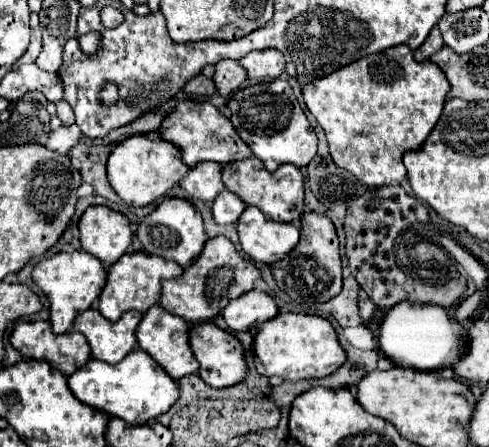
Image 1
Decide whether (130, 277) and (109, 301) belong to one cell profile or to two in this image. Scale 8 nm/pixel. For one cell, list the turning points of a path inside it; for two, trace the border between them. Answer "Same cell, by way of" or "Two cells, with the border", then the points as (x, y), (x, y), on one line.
Same cell, by way of (115, 285), (109, 287), (106, 301)

